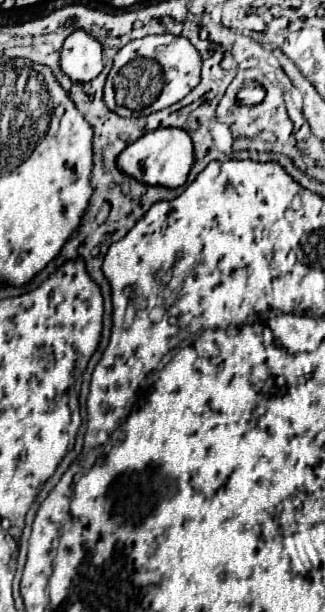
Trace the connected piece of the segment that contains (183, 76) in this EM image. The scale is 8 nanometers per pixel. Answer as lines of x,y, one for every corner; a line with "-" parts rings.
171,33
135,39
117,51
105,81
105,105
119,117
145,117
181,101
201,81
201,57
185,39

